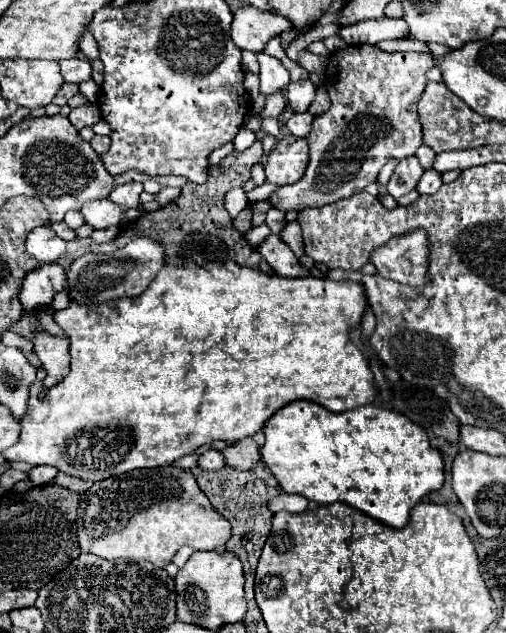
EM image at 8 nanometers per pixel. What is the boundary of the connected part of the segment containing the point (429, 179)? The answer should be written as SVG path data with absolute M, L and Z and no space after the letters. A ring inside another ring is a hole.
M429 168L429 170L425 170L425 174L421 176L421 180L419 180L419 184L417 184L415 190L417 190L421 196L429 196L429 194L435 194L439 188L441 188L441 174L439 174L439 172L433 172L433 170Z

